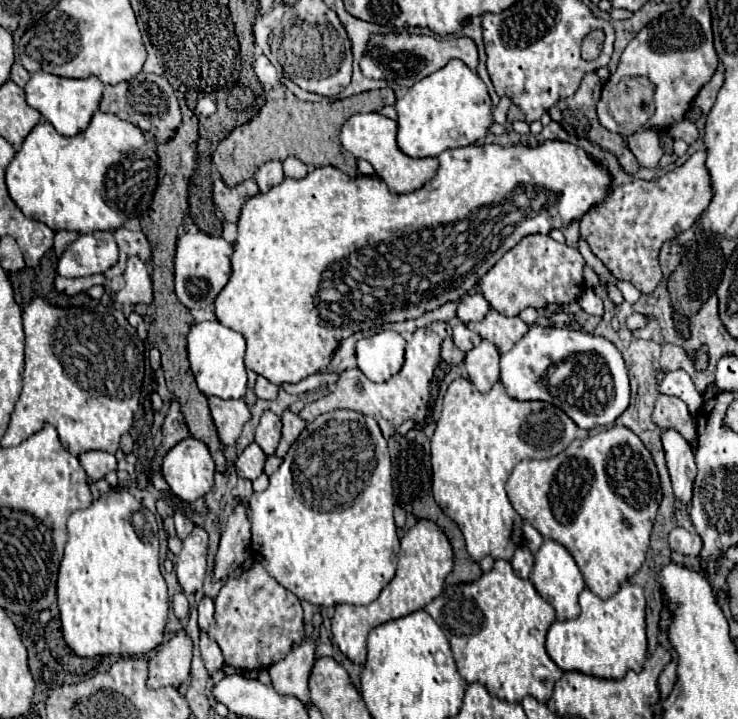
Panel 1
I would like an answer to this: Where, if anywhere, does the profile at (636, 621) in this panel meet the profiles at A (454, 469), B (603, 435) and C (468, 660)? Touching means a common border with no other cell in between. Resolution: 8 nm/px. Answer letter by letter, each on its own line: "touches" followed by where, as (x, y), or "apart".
A: apart
B: touches (605, 598)
C: touches (546, 648)

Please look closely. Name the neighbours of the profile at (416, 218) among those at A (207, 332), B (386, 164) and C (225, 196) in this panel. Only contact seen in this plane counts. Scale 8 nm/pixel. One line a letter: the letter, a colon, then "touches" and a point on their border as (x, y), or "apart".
A: touches (241, 334)
B: touches (409, 191)
C: touches (243, 205)

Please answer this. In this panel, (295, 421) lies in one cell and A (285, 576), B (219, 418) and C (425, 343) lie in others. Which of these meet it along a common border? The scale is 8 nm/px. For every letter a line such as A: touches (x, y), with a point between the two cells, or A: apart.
A: touches (294, 440)
B: apart
C: touches (302, 417)

